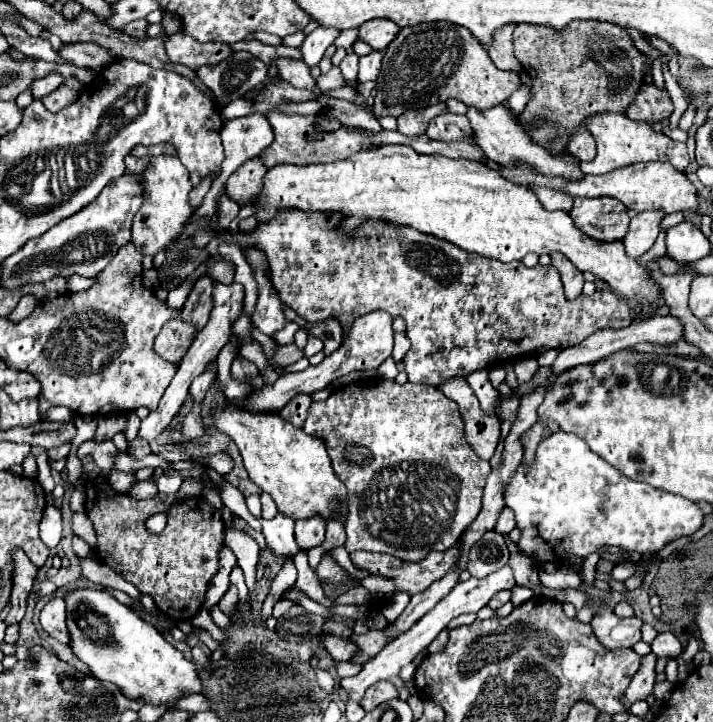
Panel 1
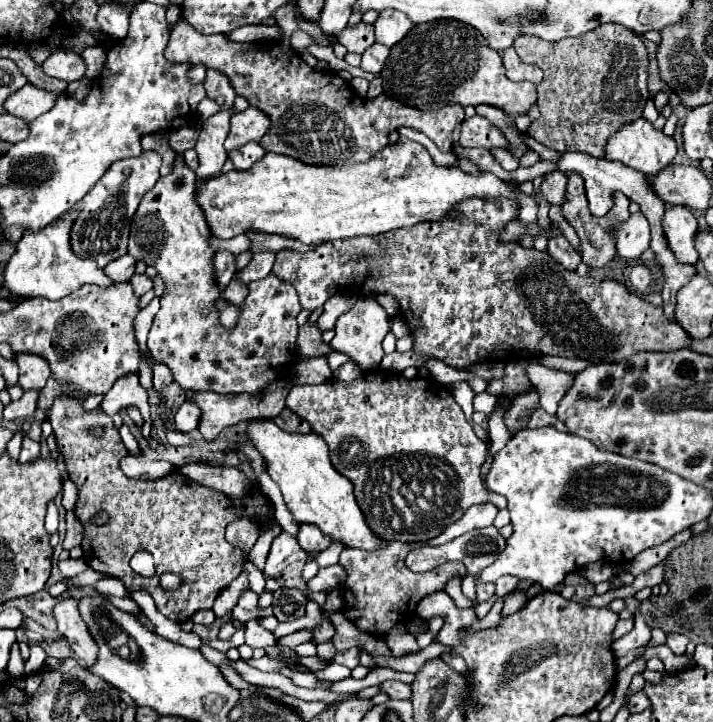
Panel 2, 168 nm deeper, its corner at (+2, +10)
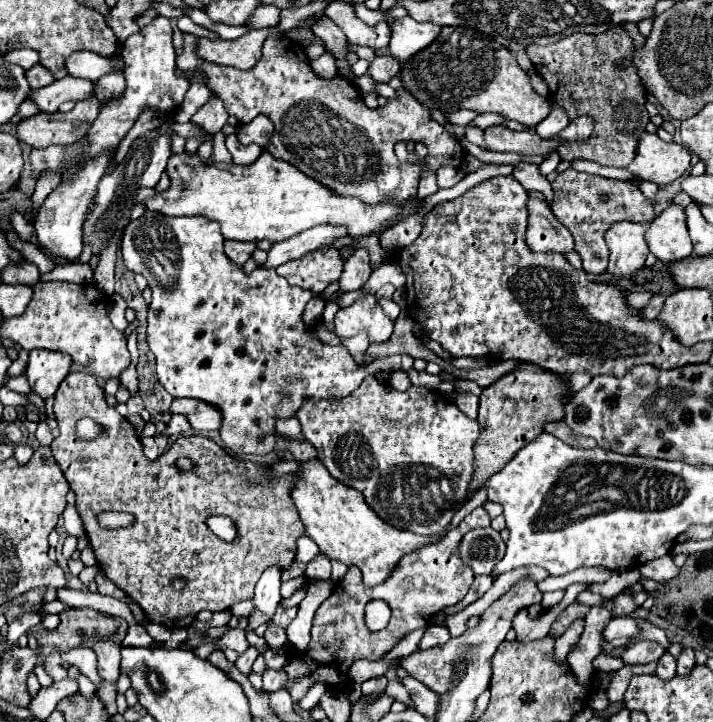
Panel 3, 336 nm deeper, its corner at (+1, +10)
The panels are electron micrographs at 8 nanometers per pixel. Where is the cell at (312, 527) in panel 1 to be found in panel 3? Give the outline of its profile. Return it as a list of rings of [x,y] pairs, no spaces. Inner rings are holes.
[[[318,554],[312,562],[308,562],[308,568],[306,568],[306,576],[308,576],[310,580],[312,580],[312,578],[328,580],[328,578],[330,578],[330,572],[332,572],[330,560],[328,560],[324,554]]]

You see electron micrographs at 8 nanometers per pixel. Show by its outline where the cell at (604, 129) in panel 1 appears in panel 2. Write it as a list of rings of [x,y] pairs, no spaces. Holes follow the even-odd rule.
[[[639,118],[631,124],[623,124],[623,128],[619,128],[605,144],[605,158],[607,160],[619,160],[629,168],[647,172],[647,174],[655,174],[661,168],[667,166],[667,162],[673,162],[677,154],[677,142],[673,136],[665,136],[661,130],[655,130],[651,122],[647,122],[645,118]]]

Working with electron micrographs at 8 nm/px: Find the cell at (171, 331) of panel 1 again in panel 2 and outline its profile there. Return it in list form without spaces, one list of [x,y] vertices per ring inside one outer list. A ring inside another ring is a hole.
[[[177,154],[171,172],[159,178],[155,188],[143,196],[131,222],[129,254],[153,264],[165,282],[161,308],[153,318],[147,346],[157,362],[171,368],[175,380],[185,390],[257,394],[285,374],[279,366],[283,368],[297,360],[295,318],[301,312],[301,304],[287,282],[269,274],[249,284],[249,296],[245,298],[237,326],[227,330],[219,324],[213,304],[221,292],[215,286],[211,268],[211,230],[195,200],[195,184],[195,172]]]

